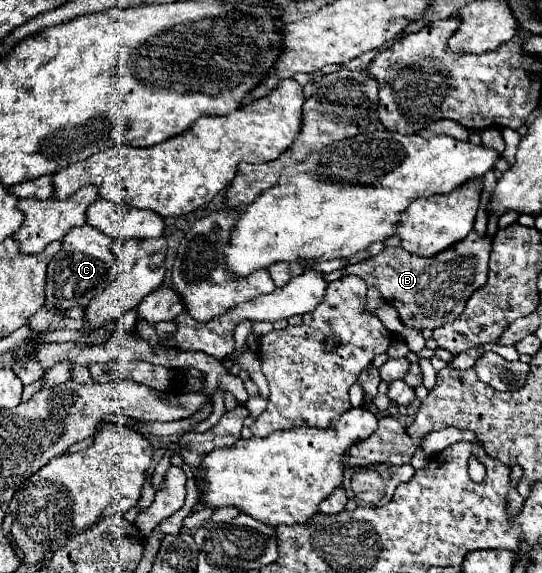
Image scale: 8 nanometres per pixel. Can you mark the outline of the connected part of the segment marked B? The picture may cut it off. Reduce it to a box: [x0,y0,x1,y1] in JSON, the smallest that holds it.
[345,230,493,330]

